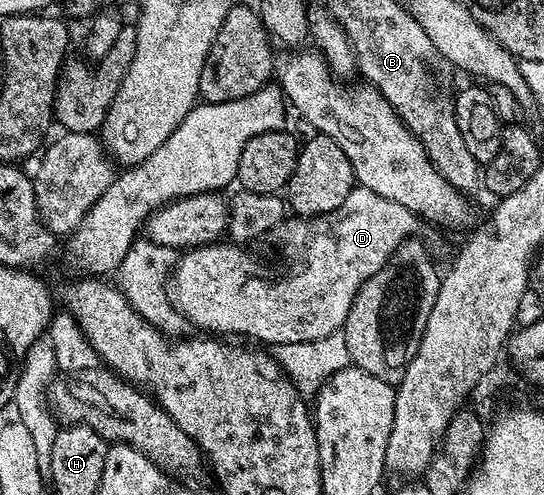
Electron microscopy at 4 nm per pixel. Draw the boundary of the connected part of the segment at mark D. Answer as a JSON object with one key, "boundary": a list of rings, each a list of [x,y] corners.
{"boundary":[[[356,184],[349,192],[349,196],[345,196],[345,204],[341,204],[341,208],[333,208],[333,212],[319,214],[316,218],[291,216],[275,227],[271,234],[271,239],[281,250],[283,256],[283,264],[281,265],[265,264],[253,256],[248,247],[229,240],[214,241],[204,246],[191,247],[184,253],[185,258],[179,266],[179,270],[183,273],[184,278],[189,280],[190,299],[187,302],[187,310],[185,309],[186,317],[190,323],[192,321],[205,330],[223,332],[225,334],[241,334],[263,342],[269,342],[273,344],[272,346],[280,346],[285,343],[316,342],[330,334],[338,334],[342,331],[345,320],[351,311],[350,307],[353,304],[353,300],[357,296],[359,289],[365,284],[365,280],[372,278],[389,261],[393,256],[393,252],[406,238],[420,233],[418,231],[419,225],[421,225],[419,215],[414,214],[409,208],[405,208],[405,204],[397,204],[397,200],[385,200],[385,196],[377,196],[377,192],[369,192],[369,188]]]}

